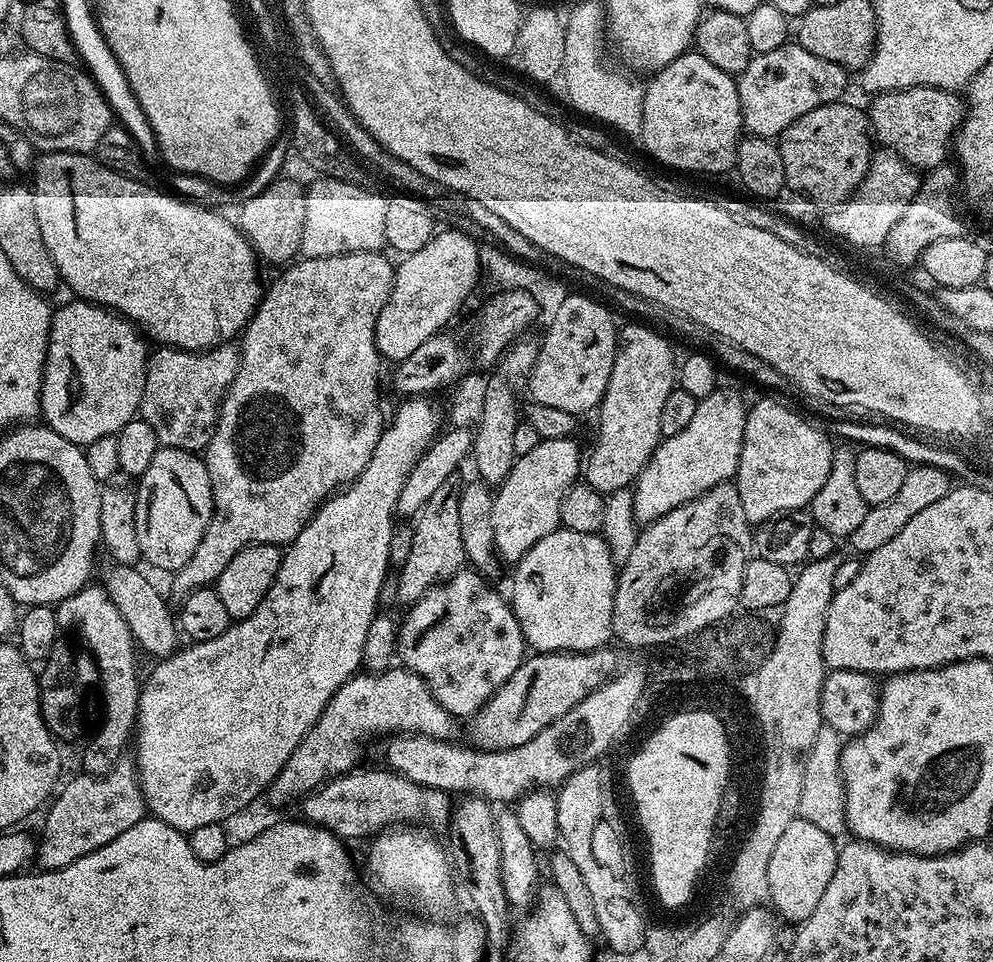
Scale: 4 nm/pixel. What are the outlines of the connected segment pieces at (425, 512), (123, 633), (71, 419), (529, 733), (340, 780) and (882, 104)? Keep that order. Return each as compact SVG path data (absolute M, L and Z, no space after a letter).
M456 482L444 484L415 517L413 546L406 562L398 570L398 601L401 605L412 605L426 594L426 590L450 579L465 567L462 526L458 519L460 489L461 485Z
M89 583L87 588L78 590L61 604L55 605L56 617L61 629L77 628L83 647L96 660L98 689L104 695L104 721L96 732L96 737L84 748L83 771L90 776L105 776L125 755L124 747L129 747L134 736L138 702L140 701L141 677L136 677L136 652L138 645L132 638L126 618L118 614L118 606L108 597L108 591L99 583Z
M72 298L69 301L69 304L62 305L60 309L57 307L52 314L50 334L48 335L48 349L44 359L44 377L40 387L40 416L43 423L47 427L53 428L58 434L62 434L62 438L66 438L66 442L87 446L87 444L94 442L98 438L115 436L117 432L122 430L122 426L126 426L126 422L137 419L140 403L142 402L142 390L146 386L146 366L148 365L150 348L147 348L149 345L146 343L140 329L132 321L124 316L119 316L117 312L113 312L111 308L101 308L99 304L90 304L87 300L79 298Z
M605 646L593 652L542 652L529 655L520 663L518 670L510 674L510 678L497 692L488 699L476 712L472 728L475 747L489 752L501 752L503 748L522 746L522 742L530 742L534 734L546 730L550 722L558 722L566 710L578 706L586 694L598 690L606 681L616 675L613 669L613 659L617 653L611 647Z
M357 767L345 776L335 776L333 780L321 784L316 791L310 792L303 797L303 819L307 823L317 824L319 828L330 830L334 835L346 842L356 840L359 836L372 838L385 830L391 830L397 826L423 826L428 830L436 830L432 828L440 828L444 823L447 825L453 819L454 800L449 793L437 788L427 788L418 782L410 782L410 778L399 776L398 773L391 770L379 772L376 768L364 767Z
M899 88L893 92L877 92L871 97L872 105L867 105L866 111L868 114L868 123L870 125L870 131L874 137L875 143L877 145L883 146L885 148L890 148L892 151L897 152L903 160L907 162L908 165L917 170L931 170L936 168L938 165L945 163L949 159L950 149L953 147L954 141L956 139L956 134L960 130L960 123L964 121L966 115L966 104L963 99L960 100L955 91L949 90L947 88Z

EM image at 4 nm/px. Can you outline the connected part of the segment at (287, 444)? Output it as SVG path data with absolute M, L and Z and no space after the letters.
M383 251L379 252L343 252L337 256L309 256L307 258L297 259L295 262L289 263L287 267L283 269L284 272L272 285L267 285L266 291L260 297L260 304L256 308L256 313L252 316L248 322L248 327L244 329L242 333L242 339L239 341L238 347L240 349L240 365L238 366L238 374L234 378L234 382L228 387L228 393L224 395L223 402L220 403L220 417L216 419L216 429L214 434L210 438L208 447L204 449L202 453L202 459L206 470L210 474L210 486L212 487L212 520L208 524L206 534L202 538L202 542L198 542L198 550L194 550L194 554L190 554L190 562L186 562L186 566L182 566L171 577L172 588L177 592L180 598L193 592L195 588L206 588L215 585L216 579L222 574L222 570L226 570L226 565L230 562L230 558L234 558L234 554L238 554L238 550L242 550L246 546L251 544L275 544L277 546L287 546L291 544L294 538L298 538L298 534L303 528L305 528L310 522L310 518L320 508L320 505L333 495L341 486L347 486L352 481L358 479L362 474L362 470L366 470L366 466L372 461L372 455L374 454L374 446L378 446L378 438L384 433L386 427L386 416L380 413L380 364L382 365L382 357L380 351L376 348L376 315L382 310L382 306L386 306L386 302L390 298L390 290L392 289L392 283L394 282L394 274L396 269L393 261L388 261L384 257Z

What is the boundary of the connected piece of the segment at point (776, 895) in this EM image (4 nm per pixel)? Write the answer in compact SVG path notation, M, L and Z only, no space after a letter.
M797 818L786 826L774 854L770 854L768 871L768 900L778 916L780 911L781 921L799 922L814 914L814 906L818 906L830 878L834 878L837 851L837 841L826 830L818 830L814 822Z

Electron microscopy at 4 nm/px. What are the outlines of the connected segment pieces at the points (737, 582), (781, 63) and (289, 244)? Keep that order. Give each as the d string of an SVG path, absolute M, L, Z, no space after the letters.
M729 482L719 484L710 490L703 492L697 500L686 502L666 514L662 518L652 521L650 524L640 528L640 536L634 542L634 550L630 553L630 558L619 565L616 578L616 593L614 594L614 614L612 615L612 635L618 641L629 644L629 649L651 648L659 649L661 646L673 645L677 642L687 641L705 631L712 625L719 625L732 611L740 608L740 591L742 590L743 572L750 559L750 549L752 548L753 529L750 527L746 518L746 510L742 510L742 498L738 494L735 483Z
M795 42L783 44L778 50L753 55L746 70L738 77L743 127L754 136L779 137L781 132L785 132L798 118L802 118L802 114L810 114L810 110L818 106L837 103L843 97L840 95L848 84L848 76L849 73L842 66L826 62L826 58L817 58L815 54L810 54L810 50L802 50L802 46Z
M278 178L262 194L241 199L240 209L234 215L234 223L240 233L252 244L261 261L287 265L297 259L302 242L302 226L306 226L306 202L308 193L305 185L287 178Z

